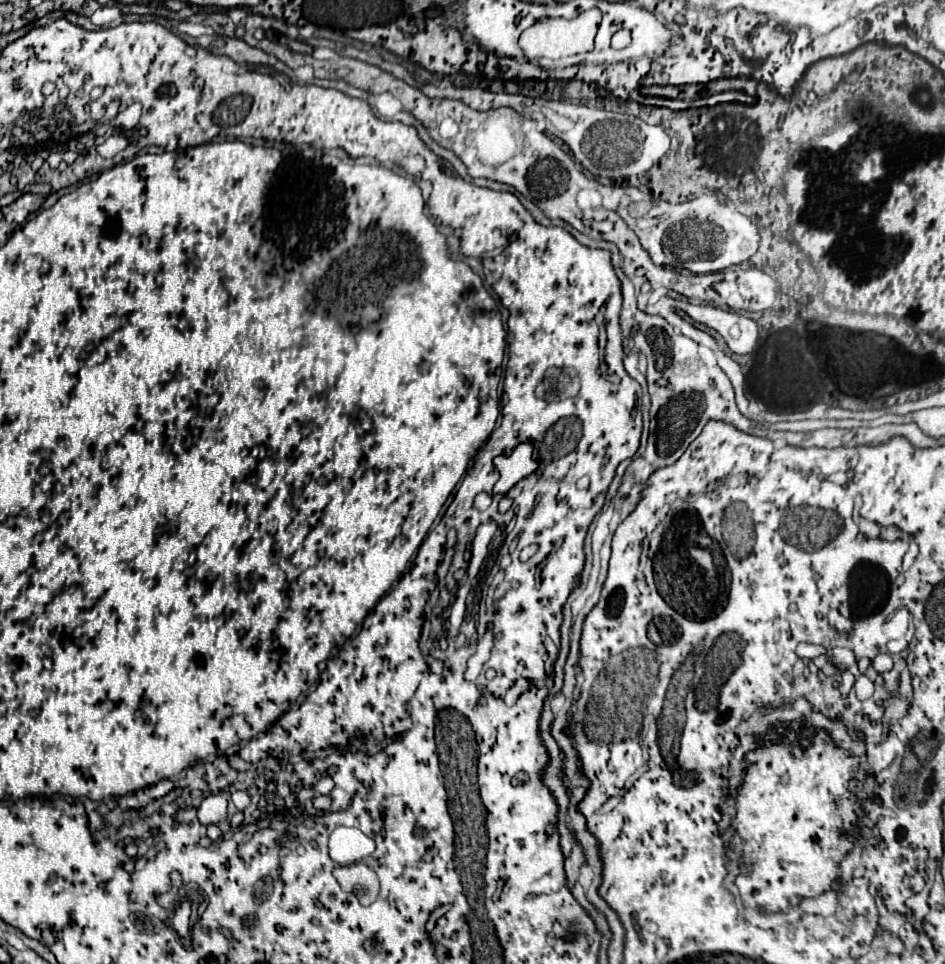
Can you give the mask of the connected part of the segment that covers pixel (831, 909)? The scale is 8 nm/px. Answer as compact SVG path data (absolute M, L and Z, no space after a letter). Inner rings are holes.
M830 890L822 893L815 899L803 899L800 903L800 907L804 913L816 914L821 916L829 916L836 913L836 906L834 898L836 894Z

